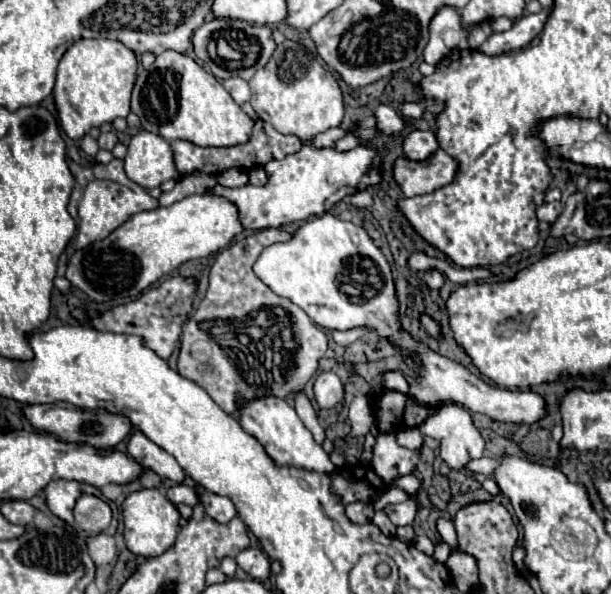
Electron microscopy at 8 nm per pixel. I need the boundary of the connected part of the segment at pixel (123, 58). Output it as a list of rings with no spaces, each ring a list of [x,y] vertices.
[[[77,40],[61,58],[57,82],[53,90],[57,114],[63,132],[79,140],[91,128],[113,122],[131,112],[131,90],[137,76],[137,58],[121,42],[115,40]]]

